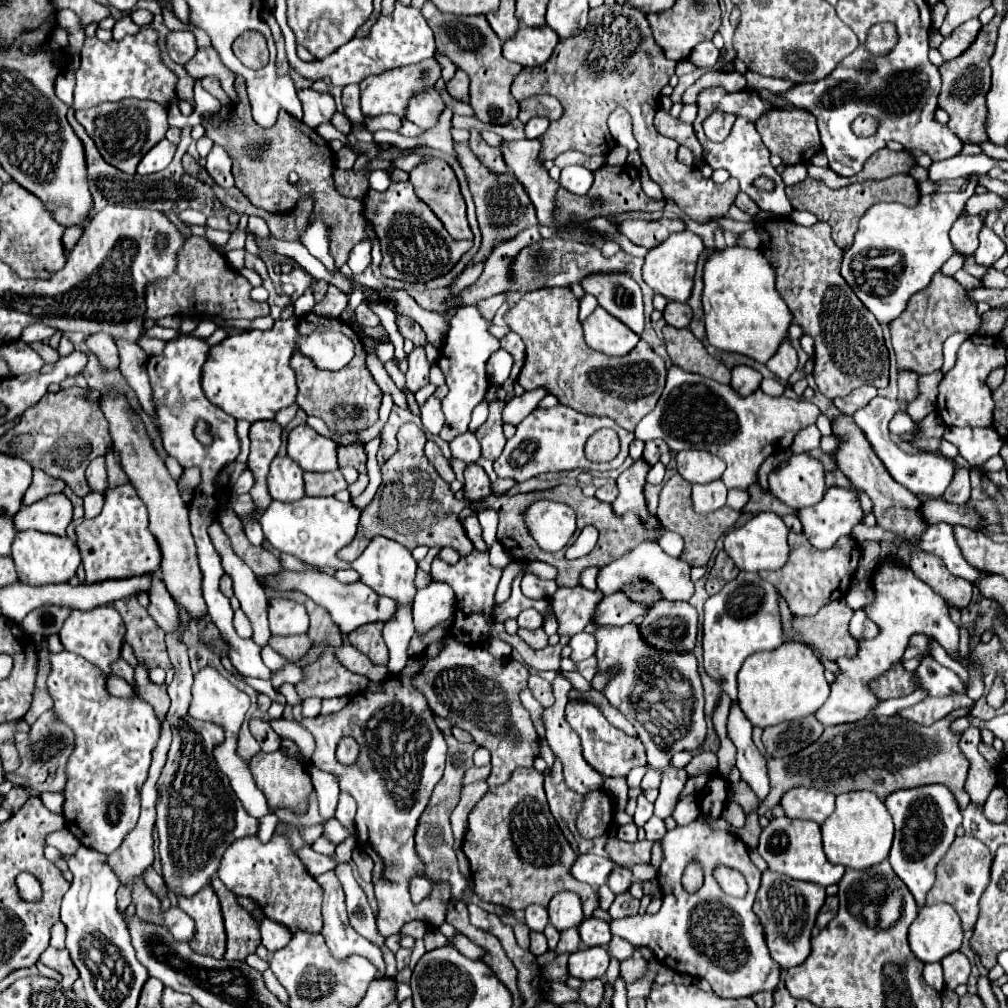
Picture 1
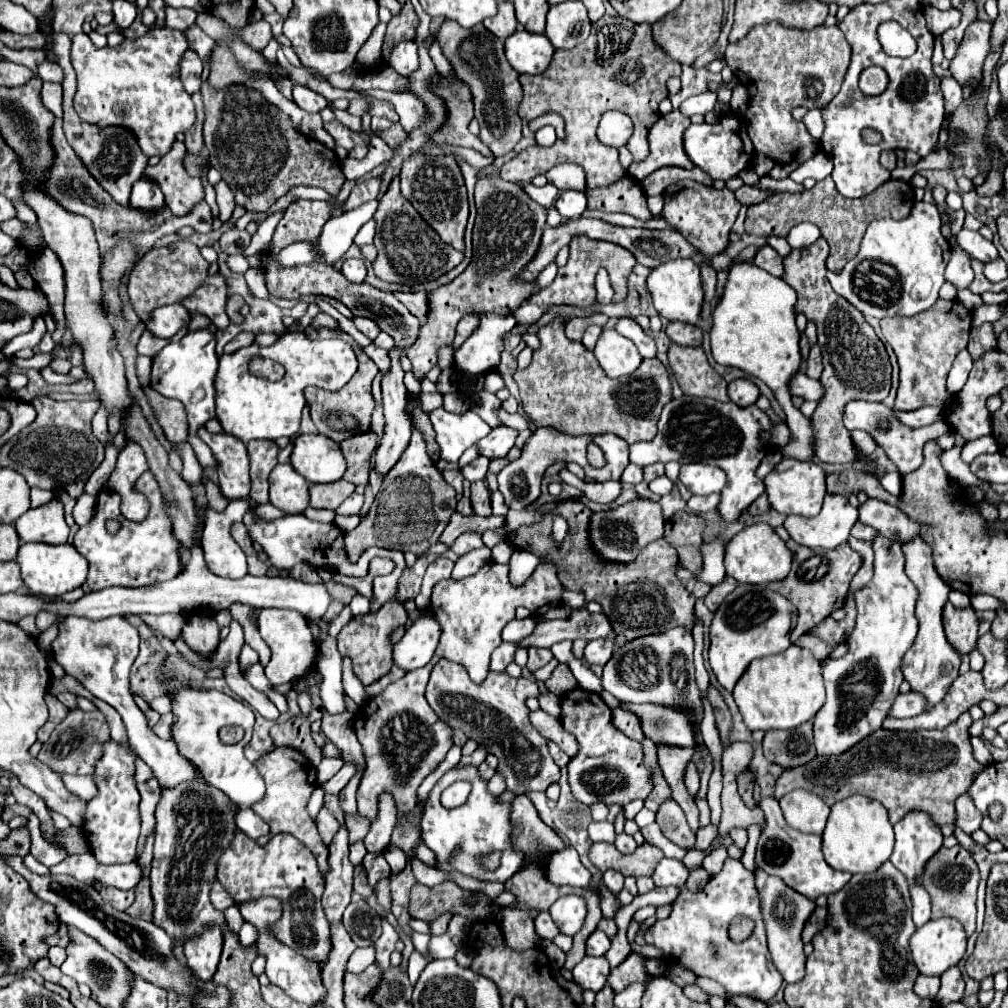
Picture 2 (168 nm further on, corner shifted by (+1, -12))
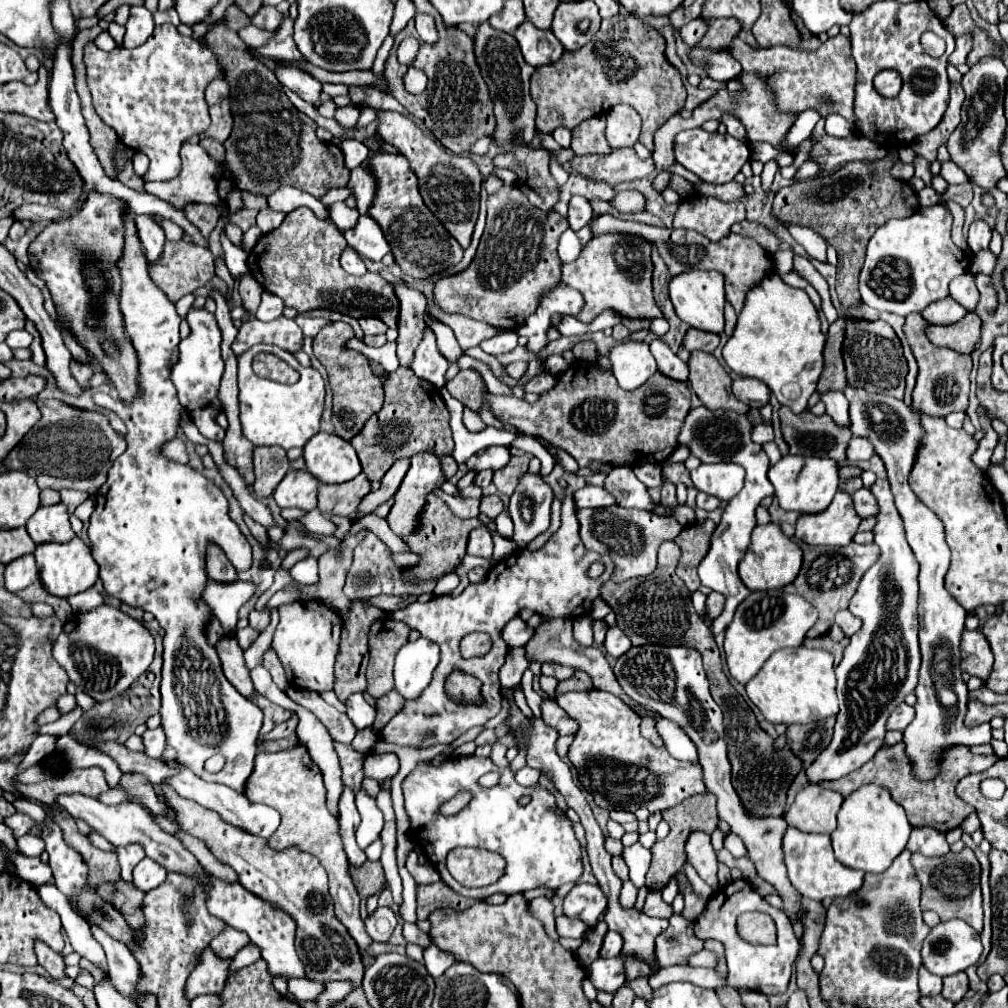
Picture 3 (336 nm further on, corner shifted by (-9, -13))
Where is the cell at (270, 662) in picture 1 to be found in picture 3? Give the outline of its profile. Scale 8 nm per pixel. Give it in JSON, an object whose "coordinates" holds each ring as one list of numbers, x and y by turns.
{"coordinates":[[293,601,279,607,279,623,273,635,277,651,291,685,309,691,333,689,333,663,339,651,341,617,321,601]]}

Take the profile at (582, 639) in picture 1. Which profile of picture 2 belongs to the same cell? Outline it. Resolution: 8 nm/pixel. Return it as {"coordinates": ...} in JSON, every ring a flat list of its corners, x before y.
{"coordinates":[[609,634,607,638,589,640,585,648,585,658,589,664,605,664,615,650,615,634]]}

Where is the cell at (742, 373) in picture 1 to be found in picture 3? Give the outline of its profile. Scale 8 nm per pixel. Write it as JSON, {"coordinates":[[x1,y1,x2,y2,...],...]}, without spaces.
{"coordinates":[[737,379,733,381,733,395,751,409,761,409,765,403,769,403,771,391,759,379]]}

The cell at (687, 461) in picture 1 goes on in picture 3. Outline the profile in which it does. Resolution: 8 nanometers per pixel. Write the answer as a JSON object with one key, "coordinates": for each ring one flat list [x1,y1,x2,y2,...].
{"coordinates":[[701,463,691,471,693,485,721,501,729,501,743,487,745,471,735,463]]}

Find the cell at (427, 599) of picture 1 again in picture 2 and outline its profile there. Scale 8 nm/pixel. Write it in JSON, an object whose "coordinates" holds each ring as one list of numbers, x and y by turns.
{"coordinates":[[419,618,393,646,393,664,405,672,425,666,439,642,441,628,433,618]]}

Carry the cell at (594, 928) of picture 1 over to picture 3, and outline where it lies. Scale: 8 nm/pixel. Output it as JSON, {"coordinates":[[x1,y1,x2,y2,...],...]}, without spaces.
{"coordinates":[[607,931,601,947,601,957,617,957,621,953,621,947,623,947,621,935,617,935,615,931]]}

